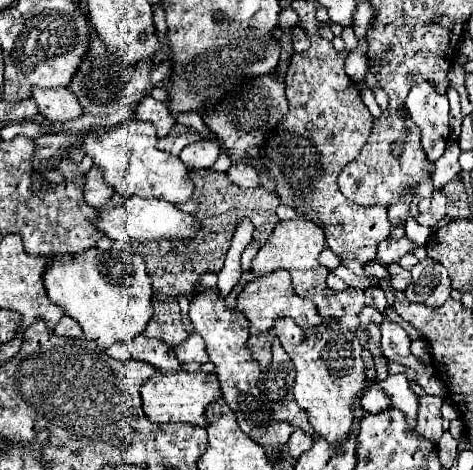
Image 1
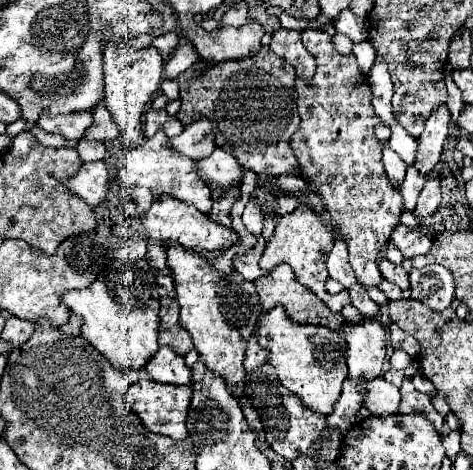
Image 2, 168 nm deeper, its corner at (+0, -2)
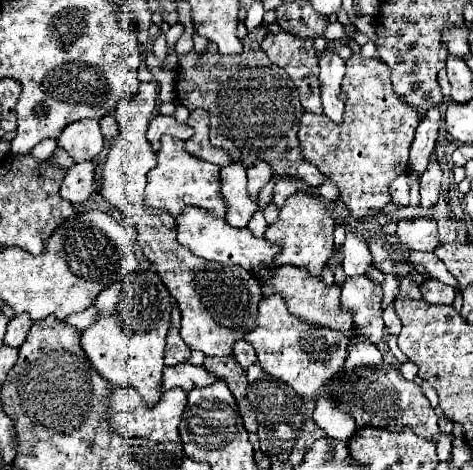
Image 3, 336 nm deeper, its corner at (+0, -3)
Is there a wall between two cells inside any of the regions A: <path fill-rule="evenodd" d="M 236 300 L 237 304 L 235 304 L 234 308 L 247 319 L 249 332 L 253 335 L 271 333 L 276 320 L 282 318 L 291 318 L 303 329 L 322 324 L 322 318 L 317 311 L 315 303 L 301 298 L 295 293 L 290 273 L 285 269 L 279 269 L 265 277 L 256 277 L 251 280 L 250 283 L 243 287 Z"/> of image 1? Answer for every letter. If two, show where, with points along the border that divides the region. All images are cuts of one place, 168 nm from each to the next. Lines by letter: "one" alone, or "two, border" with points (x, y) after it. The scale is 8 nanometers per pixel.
A: one

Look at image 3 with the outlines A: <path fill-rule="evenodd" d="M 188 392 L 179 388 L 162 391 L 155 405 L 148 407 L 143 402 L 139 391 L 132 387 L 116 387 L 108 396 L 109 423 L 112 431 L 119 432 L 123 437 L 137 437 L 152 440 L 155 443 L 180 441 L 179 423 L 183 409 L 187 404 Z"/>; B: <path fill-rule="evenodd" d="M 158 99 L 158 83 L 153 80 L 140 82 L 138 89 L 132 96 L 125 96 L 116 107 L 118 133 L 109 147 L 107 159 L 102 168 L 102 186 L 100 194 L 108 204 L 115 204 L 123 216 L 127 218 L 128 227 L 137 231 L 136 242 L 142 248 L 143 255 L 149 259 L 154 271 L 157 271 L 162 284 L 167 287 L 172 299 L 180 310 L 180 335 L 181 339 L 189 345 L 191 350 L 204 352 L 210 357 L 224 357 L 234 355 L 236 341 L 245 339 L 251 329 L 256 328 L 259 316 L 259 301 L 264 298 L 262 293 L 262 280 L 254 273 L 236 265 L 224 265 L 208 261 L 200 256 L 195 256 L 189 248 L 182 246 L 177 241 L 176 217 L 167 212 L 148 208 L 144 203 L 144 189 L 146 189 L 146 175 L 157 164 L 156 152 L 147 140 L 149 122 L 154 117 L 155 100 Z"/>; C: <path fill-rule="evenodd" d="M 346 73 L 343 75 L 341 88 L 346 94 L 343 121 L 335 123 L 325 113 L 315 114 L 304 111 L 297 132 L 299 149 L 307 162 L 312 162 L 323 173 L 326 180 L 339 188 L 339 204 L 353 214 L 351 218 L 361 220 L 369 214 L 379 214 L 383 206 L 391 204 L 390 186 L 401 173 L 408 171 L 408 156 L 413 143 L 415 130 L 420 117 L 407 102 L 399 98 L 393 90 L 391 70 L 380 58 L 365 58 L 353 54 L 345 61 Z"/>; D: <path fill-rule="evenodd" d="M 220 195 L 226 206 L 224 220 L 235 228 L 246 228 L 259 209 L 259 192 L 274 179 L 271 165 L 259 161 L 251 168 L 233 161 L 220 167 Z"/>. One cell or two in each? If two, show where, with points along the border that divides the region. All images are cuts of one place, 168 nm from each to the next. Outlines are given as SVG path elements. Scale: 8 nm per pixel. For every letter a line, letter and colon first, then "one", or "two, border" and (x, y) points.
A: one
B: one
C: one
D: two, border (246, 168), (247, 192), (256, 202)

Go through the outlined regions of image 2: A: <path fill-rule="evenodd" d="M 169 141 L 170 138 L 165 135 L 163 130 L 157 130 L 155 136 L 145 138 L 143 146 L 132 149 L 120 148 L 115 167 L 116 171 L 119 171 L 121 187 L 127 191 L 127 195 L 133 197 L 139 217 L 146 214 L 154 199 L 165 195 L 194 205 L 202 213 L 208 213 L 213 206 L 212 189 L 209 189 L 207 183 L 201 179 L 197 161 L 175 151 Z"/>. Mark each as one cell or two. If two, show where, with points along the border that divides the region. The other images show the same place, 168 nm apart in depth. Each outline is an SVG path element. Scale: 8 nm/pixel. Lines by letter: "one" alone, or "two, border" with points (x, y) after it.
A: one

